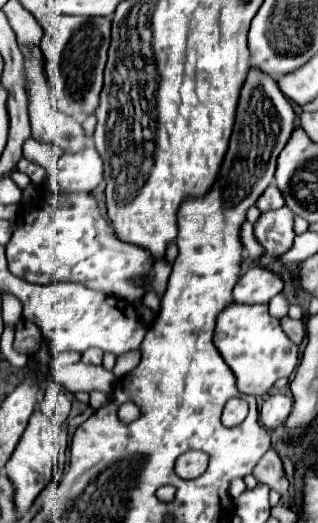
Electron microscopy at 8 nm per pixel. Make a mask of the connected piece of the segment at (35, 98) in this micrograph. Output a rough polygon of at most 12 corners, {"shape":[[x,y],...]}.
{"shape":[[40,46],[26,58],[32,138],[66,152],[86,148],[84,130],[52,108]]}

